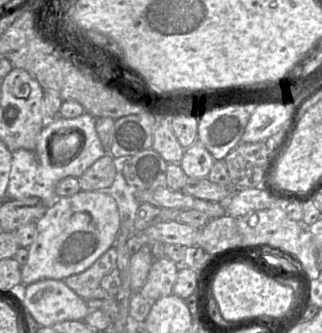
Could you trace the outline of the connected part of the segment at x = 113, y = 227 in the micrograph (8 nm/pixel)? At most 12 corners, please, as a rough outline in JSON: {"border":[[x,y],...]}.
{"border":[[59,197],[36,222],[22,286],[65,280],[114,246],[115,199]]}

